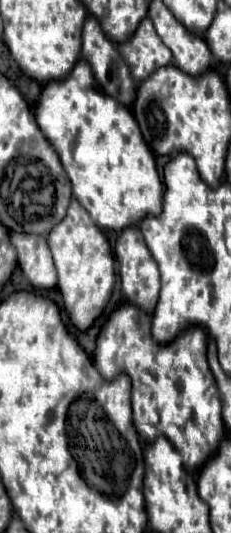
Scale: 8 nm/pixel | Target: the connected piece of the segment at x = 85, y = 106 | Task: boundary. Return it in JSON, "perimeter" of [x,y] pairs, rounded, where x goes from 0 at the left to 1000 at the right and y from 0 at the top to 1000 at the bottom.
{"perimeter":[[[342,113],[290,146],[229,150],[186,165],[152,206],[152,221],[160,221],[160,236],[177,240],[212,270],[238,278],[273,308],[273,319],[307,338],[316,371],[385,398],[420,428],[524,435],[558,424],[602,420],[636,405],[697,402],[706,345],[680,326],[671,293],[628,274],[628,263],[610,259],[602,236],[576,214],[558,210],[558,203],[524,199],[498,184],[429,173],[394,128],[368,113]]]}

